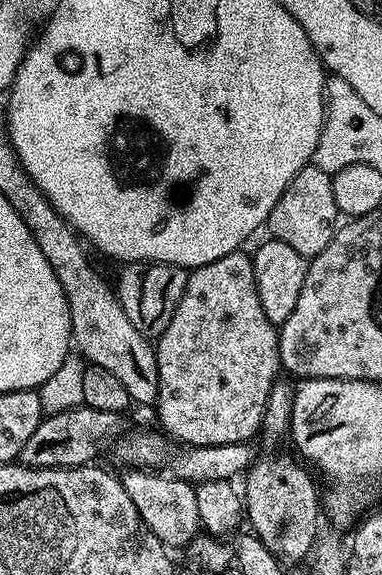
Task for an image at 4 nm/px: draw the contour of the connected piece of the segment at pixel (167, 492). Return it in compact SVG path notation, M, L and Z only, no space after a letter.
M131 468L124 474L127 475L122 475L121 481L125 492L129 492L129 500L133 500L141 520L145 520L149 532L153 532L153 536L157 536L163 546L185 548L201 533L197 496L192 483L147 468Z

